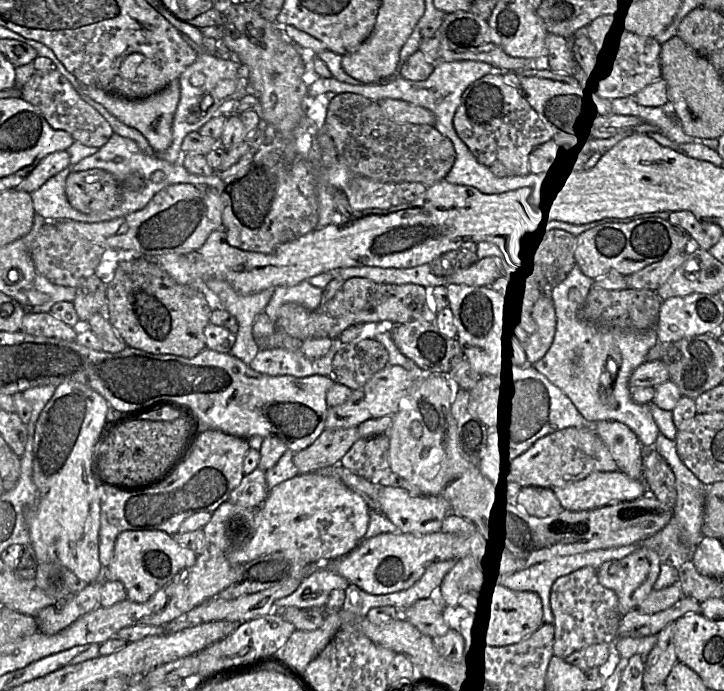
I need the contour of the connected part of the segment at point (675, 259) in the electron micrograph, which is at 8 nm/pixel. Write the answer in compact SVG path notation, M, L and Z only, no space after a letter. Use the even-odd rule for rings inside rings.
M686 253L677 254L648 265L627 277L631 289L657 291L686 259Z

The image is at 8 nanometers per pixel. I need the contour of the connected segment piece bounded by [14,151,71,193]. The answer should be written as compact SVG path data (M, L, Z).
M67 151L53 152L40 160L14 190L32 193L70 164L70 156Z

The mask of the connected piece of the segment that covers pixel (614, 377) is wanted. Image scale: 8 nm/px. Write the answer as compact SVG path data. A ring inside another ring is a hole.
M575 266L567 278L552 290L552 299L556 311L557 325L554 343L542 358L542 372L571 399L578 411L588 421L616 420L632 430L644 448L654 447L660 430L652 416L648 404L638 404L632 400L632 388L629 380L633 371L646 361L648 351L658 343L656 330L645 332L615 332L594 326L582 317L586 298L597 279L584 274Z

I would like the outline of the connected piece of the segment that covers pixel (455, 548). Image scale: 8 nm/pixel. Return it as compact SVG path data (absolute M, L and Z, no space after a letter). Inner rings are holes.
M443 532L431 533L423 536L411 534L390 533L381 534L361 542L347 555L331 561L329 568L334 570L350 584L357 586L362 591L372 595L385 595L407 590L415 584L424 574L426 568L434 562L459 560L471 556L479 563L488 563L487 550L484 543L476 534L467 537L465 535L451 535Z

